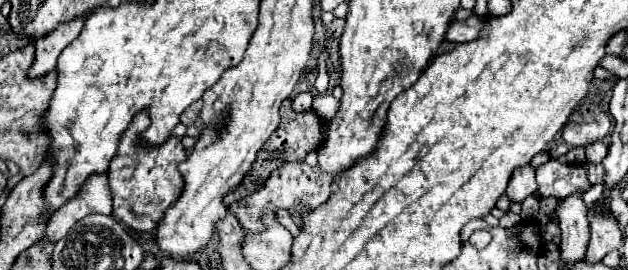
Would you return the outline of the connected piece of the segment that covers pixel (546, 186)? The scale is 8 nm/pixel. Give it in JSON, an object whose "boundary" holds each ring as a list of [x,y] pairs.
{"boundary":[[[550,160],[536,170],[536,182],[538,182],[538,192],[542,196],[552,196],[552,198],[564,198],[592,188],[588,180],[586,162]]]}

